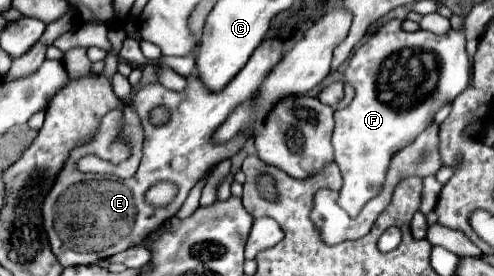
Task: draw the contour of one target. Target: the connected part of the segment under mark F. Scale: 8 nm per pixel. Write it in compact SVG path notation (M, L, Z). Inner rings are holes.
M400 20L386 22L376 34L362 44L350 64L346 68L344 80L354 88L354 100L340 112L334 112L334 162L340 166L344 186L340 190L338 204L355 217L359 214L364 204L372 200L384 186L384 178L388 172L388 164L396 152L404 146L414 142L414 138L426 130L436 112L446 104L452 102L470 82L470 58L466 54L466 38L464 30L450 30L446 36L434 36L428 30L418 32L404 32L400 30Z

